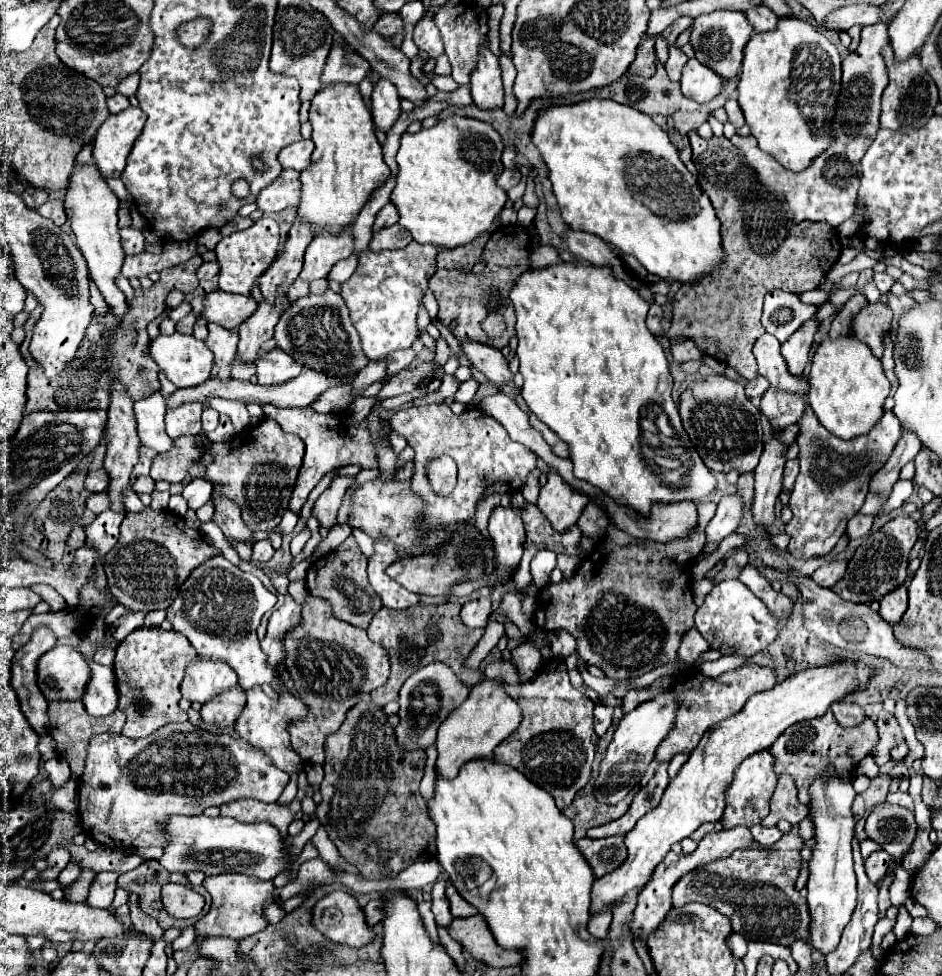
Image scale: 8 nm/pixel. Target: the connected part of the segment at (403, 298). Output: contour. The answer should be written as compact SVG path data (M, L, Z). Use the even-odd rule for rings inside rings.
M409 243L397 251L363 251L349 281L341 283L341 297L351 311L351 321L361 337L361 349L371 359L385 359L397 349L409 349L417 339L417 309L435 269L437 247Z

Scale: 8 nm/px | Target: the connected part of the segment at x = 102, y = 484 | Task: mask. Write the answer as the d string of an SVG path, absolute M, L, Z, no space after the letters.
M99 469L99 471L93 471L87 475L85 479L85 487L91 491L91 493L101 493L107 489L107 473L105 469Z

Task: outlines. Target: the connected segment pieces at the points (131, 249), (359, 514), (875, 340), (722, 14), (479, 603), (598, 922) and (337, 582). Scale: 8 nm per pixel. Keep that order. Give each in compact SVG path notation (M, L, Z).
M127 227L127 229L121 229L119 235L121 235L121 243L127 255L141 255L145 251L145 237L141 231Z
M375 479L375 481L369 481L369 483L361 485L361 487L357 487L357 491L353 495L353 513L349 517L349 523L351 523L351 527L363 529L373 539L389 537L397 545L401 545L407 551L411 551L413 549L413 541L415 541L417 533L419 533L419 529L415 529L413 523L417 519L417 513L421 513L421 509L423 509L423 503L409 489L409 481L403 481L403 483L397 483L397 481L381 483L379 479Z
M869 303L865 305L851 321L851 331L857 339L865 341L871 351L881 357L883 355L883 337L887 333L893 333L893 327L891 327L891 321L893 321L893 311L887 303Z
M713 11L709 15L699 15L693 19L691 43L695 47L695 57L709 69L713 69L723 81L731 81L739 75L743 61L743 47L747 45L753 27L741 11Z
M481 597L481 599L471 599L463 605L461 609L461 621L467 627L485 627L487 619L491 615L491 599Z
M601 911L599 915L591 917L589 921L589 933L597 939L605 939L607 937L607 931L609 931L609 925L611 925L611 913L609 911Z
M347 537L333 553L329 553L327 557L319 559L315 563L315 577L313 577L313 565L307 571L307 589L309 593L323 597L327 601L331 601L333 605L333 613L337 619L347 621L355 627L367 629L369 621L373 619L373 613L377 613L377 609L383 609L381 599L377 597L377 593L373 593L369 581L367 581L367 559L361 553L357 541L353 537Z

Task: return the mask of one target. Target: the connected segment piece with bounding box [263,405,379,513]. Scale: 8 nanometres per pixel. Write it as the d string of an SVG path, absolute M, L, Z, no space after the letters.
M263 405L265 417L277 421L285 433L299 435L305 443L305 457L303 465L297 477L297 483L293 487L289 509L299 513L303 503L307 501L307 495L315 489L315 485L331 471L343 467L343 465L359 465L361 469L377 469L379 459L375 451L375 437L369 429L367 419L361 423L355 423L349 413L317 413L311 407L299 407L299 409L281 409L275 405Z

